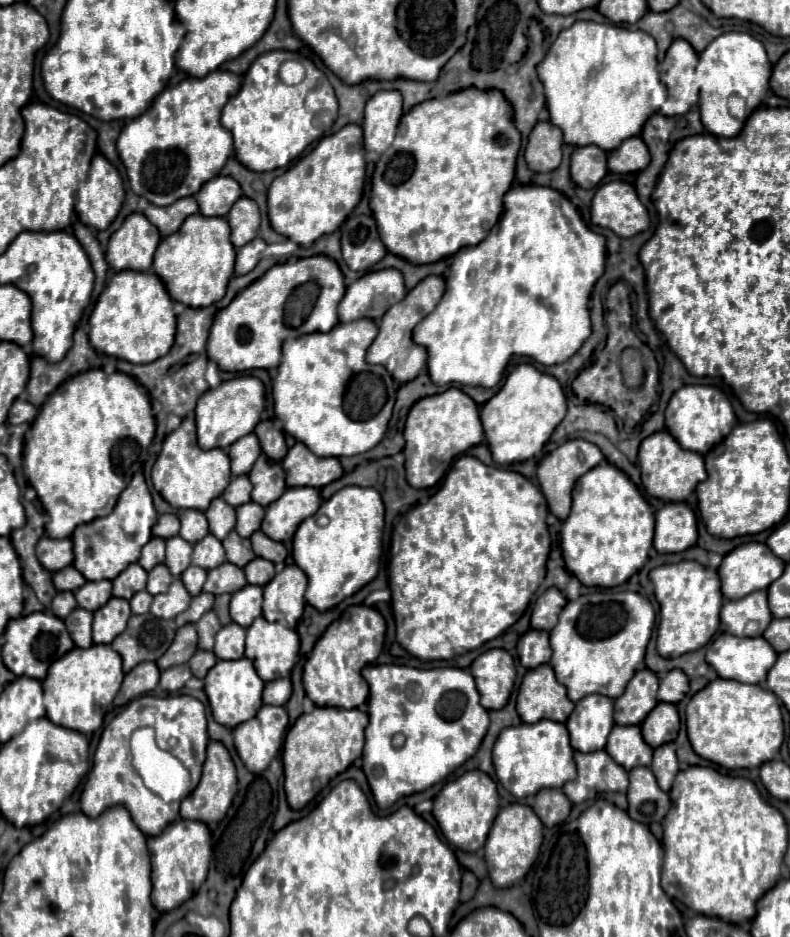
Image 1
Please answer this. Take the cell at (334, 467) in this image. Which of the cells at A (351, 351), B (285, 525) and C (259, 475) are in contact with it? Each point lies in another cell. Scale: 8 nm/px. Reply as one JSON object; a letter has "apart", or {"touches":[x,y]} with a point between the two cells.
{"A":{"touches":[315,453]},"B":{"touches":[304,485]},"C":{"touches":[284,473]}}

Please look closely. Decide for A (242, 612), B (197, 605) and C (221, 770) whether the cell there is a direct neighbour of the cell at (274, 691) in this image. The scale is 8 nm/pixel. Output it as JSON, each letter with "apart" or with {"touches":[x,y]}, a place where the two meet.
{"A":"apart","B":"apart","C":"apart"}

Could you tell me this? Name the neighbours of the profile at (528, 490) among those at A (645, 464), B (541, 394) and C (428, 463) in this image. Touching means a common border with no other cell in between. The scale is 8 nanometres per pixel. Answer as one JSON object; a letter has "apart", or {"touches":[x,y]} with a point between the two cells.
{"A":"apart","B":{"touches":[501,465]},"C":{"touches":[449,468]}}

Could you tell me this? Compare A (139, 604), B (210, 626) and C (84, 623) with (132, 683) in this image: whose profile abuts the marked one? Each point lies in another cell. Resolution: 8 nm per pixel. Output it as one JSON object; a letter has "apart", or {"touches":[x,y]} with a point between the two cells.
{"A":"apart","B":"apart","C":"apart"}

